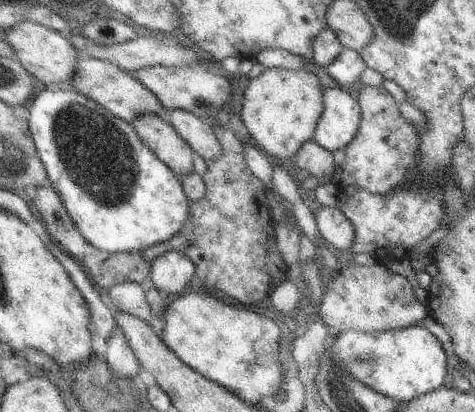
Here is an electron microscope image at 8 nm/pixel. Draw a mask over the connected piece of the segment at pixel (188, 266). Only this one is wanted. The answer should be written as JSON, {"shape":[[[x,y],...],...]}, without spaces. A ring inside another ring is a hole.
{"shape":[[[168,250],[151,264],[147,283],[165,294],[180,296],[190,288],[190,281],[195,274],[194,262],[179,250]]]}

